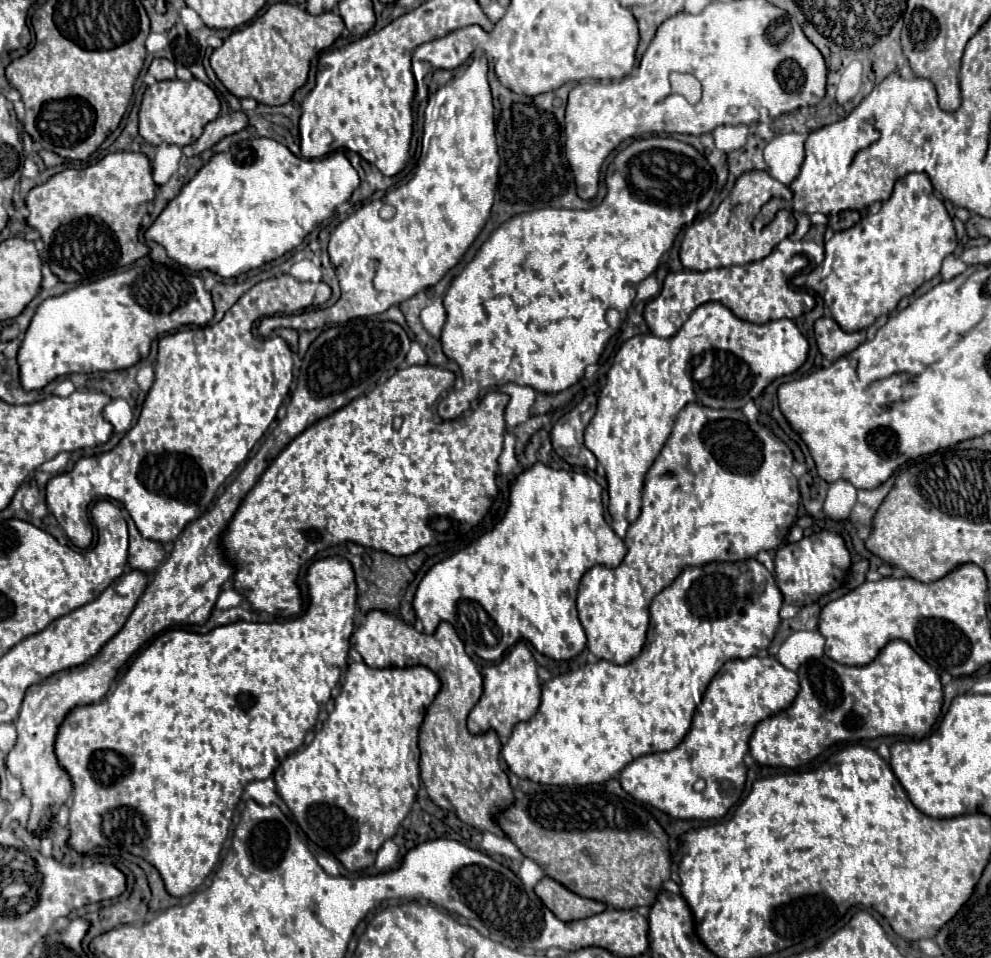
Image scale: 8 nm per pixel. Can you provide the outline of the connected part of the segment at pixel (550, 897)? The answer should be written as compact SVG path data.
M545 876L543 880L537 882L535 894L563 922L583 920L583 918L589 918L589 916L595 916L595 914L607 910L607 906L603 902L583 898L549 876Z

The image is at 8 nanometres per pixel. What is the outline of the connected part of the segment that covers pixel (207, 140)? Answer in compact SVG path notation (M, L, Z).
M231 112L231 114L225 114L225 116L219 116L215 118L213 122L209 122L203 130L203 134L193 142L193 144L187 144L183 146L183 154L185 156L197 156L201 154L203 150L215 146L223 136L229 136L229 134L235 134L239 130L243 130L247 126L247 116L243 112Z

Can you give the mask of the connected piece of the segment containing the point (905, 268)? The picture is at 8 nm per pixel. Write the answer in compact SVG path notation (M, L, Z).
M907 174L897 180L891 198L881 204L879 212L865 216L853 228L835 232L825 244L825 260L819 270L803 278L795 276L791 282L821 294L837 324L855 332L889 314L903 296L937 276L943 258L955 248L953 222L943 202L933 194L929 176Z

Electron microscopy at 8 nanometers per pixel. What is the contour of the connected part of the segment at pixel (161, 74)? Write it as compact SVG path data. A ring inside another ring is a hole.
M155 58L149 66L149 74L155 76L155 80L173 80L175 78L175 64L165 58Z

